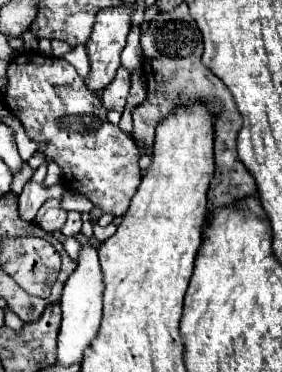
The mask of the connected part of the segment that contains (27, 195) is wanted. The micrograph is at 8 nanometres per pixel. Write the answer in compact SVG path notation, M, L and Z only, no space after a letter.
M28 181L18 197L18 213L24 221L34 221L40 205L46 199L55 198L62 199L65 187L63 185L55 185L54 187L44 189L42 185L38 185L36 181Z

